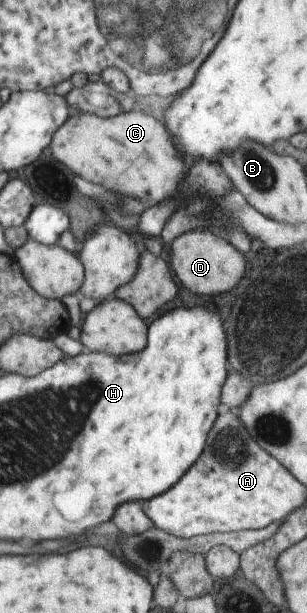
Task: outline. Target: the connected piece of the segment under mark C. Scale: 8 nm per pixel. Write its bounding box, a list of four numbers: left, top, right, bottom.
[49,109,188,209]

